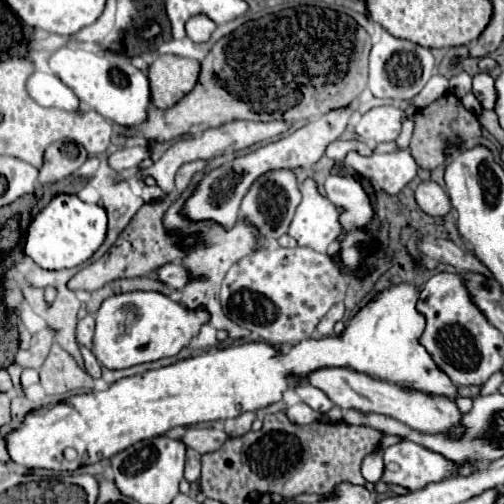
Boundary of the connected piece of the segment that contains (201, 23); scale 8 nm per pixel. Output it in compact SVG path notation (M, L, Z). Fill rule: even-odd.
M197 15L187 21L187 37L193 41L207 41L215 29L215 23L211 23L205 15Z

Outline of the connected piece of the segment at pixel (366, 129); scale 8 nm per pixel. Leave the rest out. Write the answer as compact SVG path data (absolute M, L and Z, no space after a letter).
M393 105L375 107L357 121L355 131L371 143L395 141L401 133L401 117L403 117L403 111L399 107L393 107Z

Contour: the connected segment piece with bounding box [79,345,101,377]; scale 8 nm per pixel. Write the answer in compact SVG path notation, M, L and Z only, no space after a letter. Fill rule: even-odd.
M79 345L79 349L81 349L83 361L85 361L85 369L87 369L87 373L89 373L91 377L101 377L101 365L99 365L97 357L93 355L93 351L91 351L89 347L83 347L83 345Z

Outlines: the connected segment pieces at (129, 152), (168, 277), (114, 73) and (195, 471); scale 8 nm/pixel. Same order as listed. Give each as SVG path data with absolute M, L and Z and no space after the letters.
M125 147L125 149L111 153L107 157L107 163L115 171L127 171L127 169L135 169L149 155L151 155L149 147Z
M163 265L155 273L157 273L157 279L161 283L165 283L173 289L181 289L187 283L187 277L189 277L189 273L181 265Z
M61 47L53 55L49 55L49 67L77 95L83 107L97 111L111 123L121 127L131 127L139 125L147 117L147 107L151 103L147 75L141 73L137 67L133 67L127 59L93 53L85 49Z
M187 449L187 459L185 459L185 479L189 483L197 481L201 475L201 455L193 449Z

